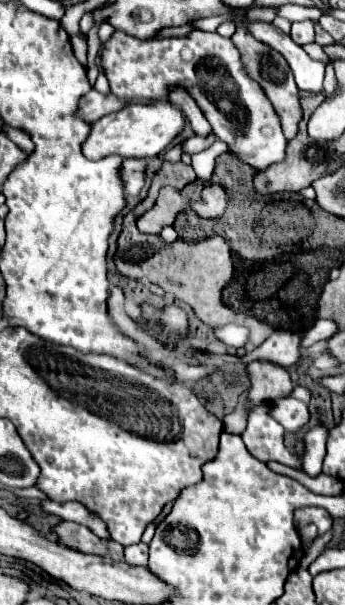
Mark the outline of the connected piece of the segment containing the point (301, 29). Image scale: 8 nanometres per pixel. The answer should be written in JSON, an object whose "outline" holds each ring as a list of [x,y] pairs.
{"outline":[[[301,21],[301,23],[293,23],[291,25],[291,39],[297,43],[297,45],[307,45],[307,43],[313,43],[313,23],[311,21]]]}

